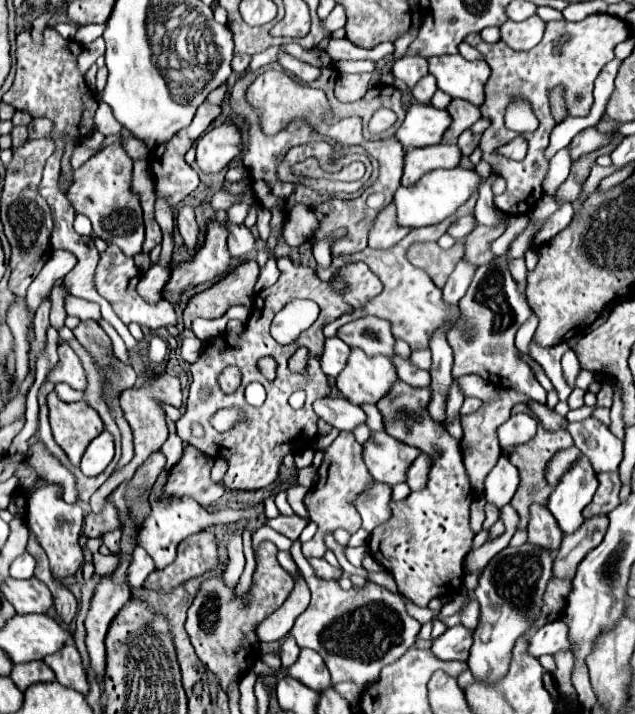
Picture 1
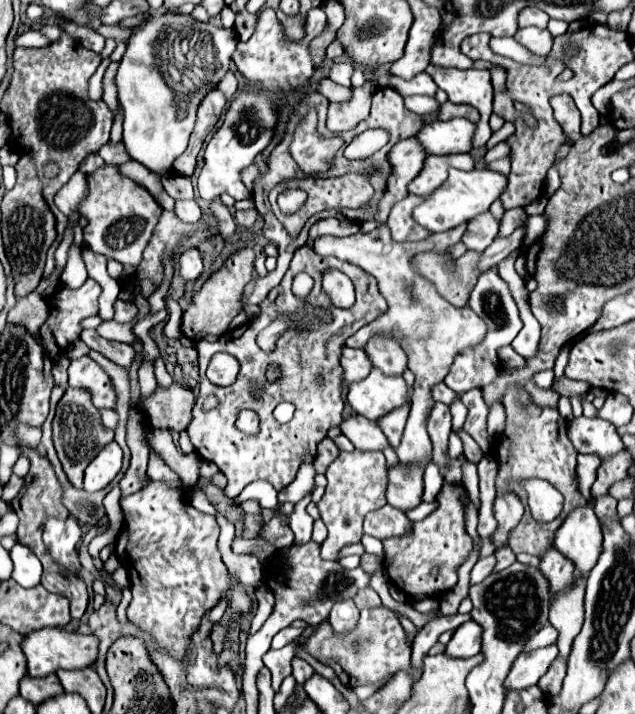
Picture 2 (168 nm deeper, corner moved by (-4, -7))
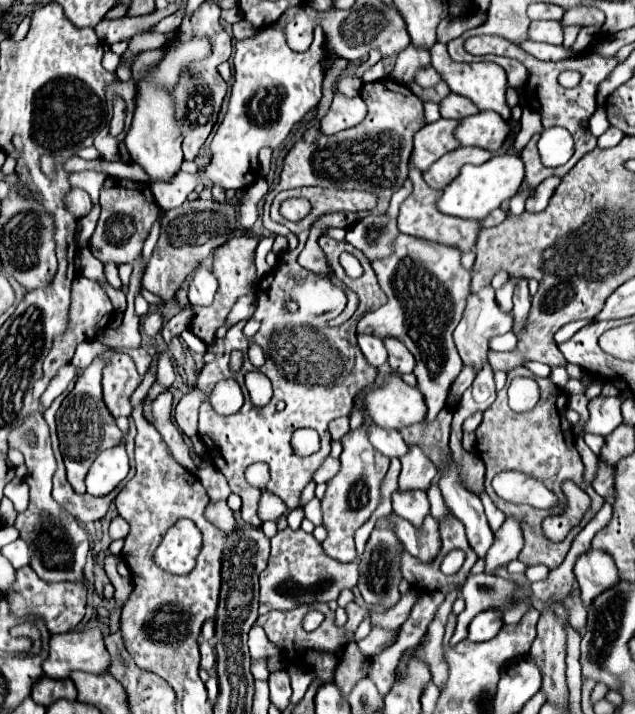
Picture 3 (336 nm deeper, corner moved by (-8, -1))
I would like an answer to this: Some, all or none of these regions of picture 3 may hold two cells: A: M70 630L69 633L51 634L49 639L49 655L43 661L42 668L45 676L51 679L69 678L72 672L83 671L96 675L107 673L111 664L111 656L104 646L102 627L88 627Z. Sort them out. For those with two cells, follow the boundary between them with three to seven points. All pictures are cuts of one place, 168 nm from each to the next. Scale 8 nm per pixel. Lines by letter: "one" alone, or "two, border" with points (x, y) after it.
A: one

